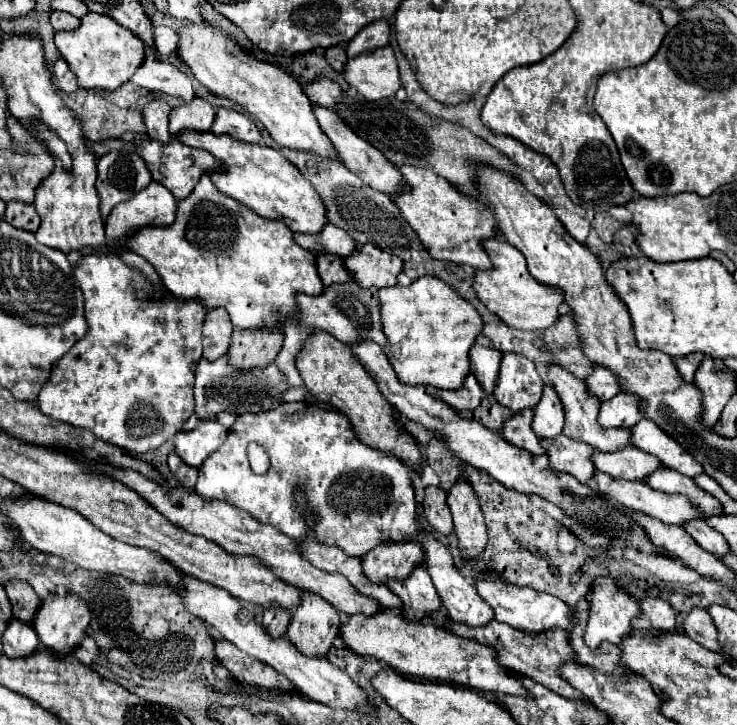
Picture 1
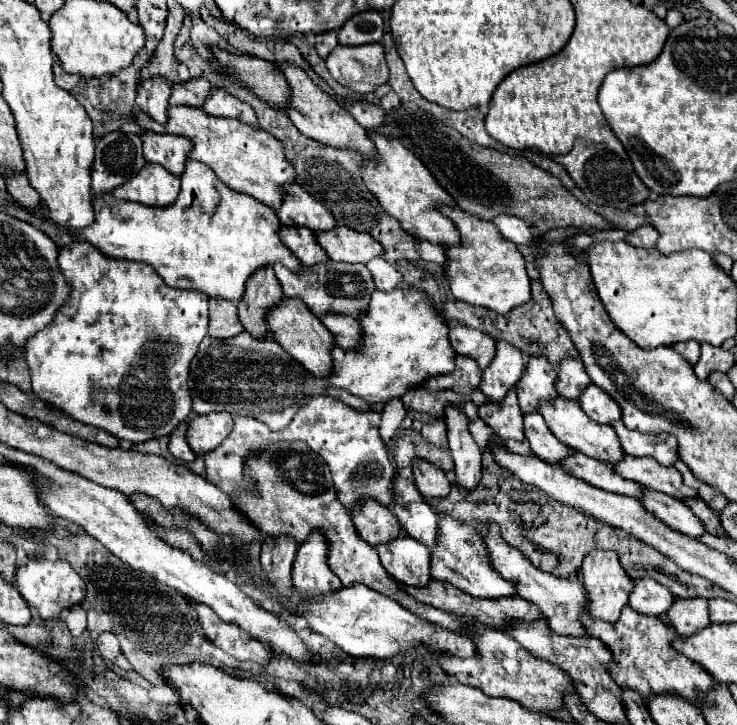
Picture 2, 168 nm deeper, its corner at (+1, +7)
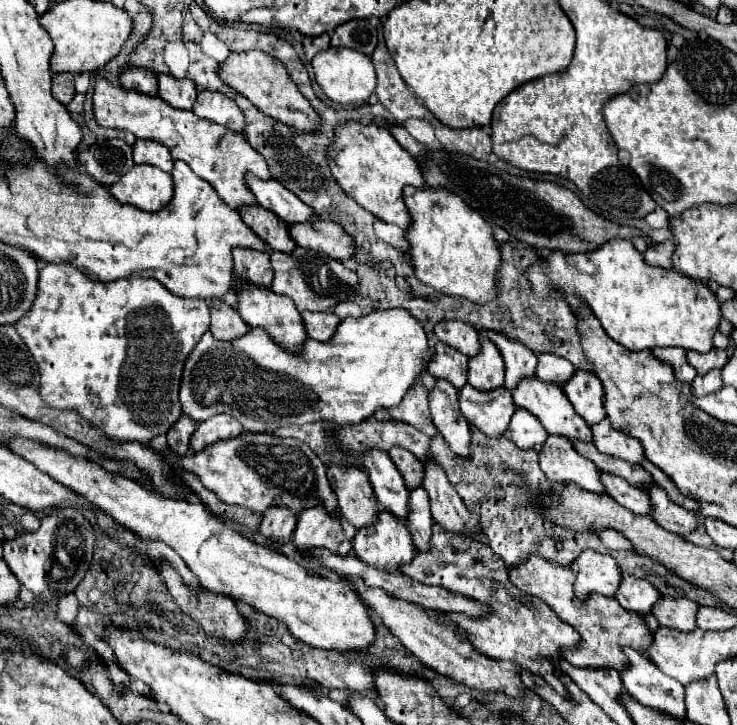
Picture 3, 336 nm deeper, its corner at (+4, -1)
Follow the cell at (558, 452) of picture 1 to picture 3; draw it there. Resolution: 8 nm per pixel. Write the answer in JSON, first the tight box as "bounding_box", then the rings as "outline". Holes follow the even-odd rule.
{"bounding_box":[508,408,548,450],"outline":[[[516,408],[508,426],[508,436],[522,450],[538,450],[544,446],[548,432],[544,432],[536,416],[524,412],[524,408]]]}

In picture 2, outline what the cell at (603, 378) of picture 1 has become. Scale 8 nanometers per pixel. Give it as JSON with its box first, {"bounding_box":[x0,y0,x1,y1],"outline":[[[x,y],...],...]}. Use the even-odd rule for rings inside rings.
{"bounding_box":[555,358,591,398],"outline":[[[569,358],[569,360],[561,360],[559,368],[557,368],[557,380],[555,380],[555,388],[557,394],[567,396],[567,398],[579,398],[581,390],[591,384],[583,362]]]}

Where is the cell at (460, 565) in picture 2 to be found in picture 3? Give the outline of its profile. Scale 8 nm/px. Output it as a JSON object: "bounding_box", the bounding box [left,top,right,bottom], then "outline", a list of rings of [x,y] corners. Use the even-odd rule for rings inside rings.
{"bounding_box":[408,488,432,552],"outline":[[[416,488],[410,492],[410,516],[408,516],[408,530],[414,538],[414,544],[420,552],[428,552],[432,540],[432,514],[428,504],[428,492],[424,488]]]}

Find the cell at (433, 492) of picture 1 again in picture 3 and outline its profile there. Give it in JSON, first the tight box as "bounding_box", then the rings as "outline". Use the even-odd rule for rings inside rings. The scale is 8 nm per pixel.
{"bounding_box":[390,448,424,490],"outline":[[[392,448],[390,458],[396,464],[396,468],[400,470],[400,474],[404,476],[404,482],[406,482],[408,490],[422,486],[424,464],[420,460],[416,460],[416,456],[412,456],[412,452],[408,452],[404,448]]]}

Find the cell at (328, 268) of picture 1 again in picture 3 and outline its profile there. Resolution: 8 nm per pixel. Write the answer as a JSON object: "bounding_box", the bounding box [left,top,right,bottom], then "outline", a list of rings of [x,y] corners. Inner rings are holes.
{"bounding_box":[240,206,296,252],"outline":[[[248,206],[240,210],[240,216],[266,244],[270,244],[272,250],[280,250],[280,252],[296,250],[296,242],[288,232],[288,224],[282,222],[272,212],[264,210],[262,206]]]}

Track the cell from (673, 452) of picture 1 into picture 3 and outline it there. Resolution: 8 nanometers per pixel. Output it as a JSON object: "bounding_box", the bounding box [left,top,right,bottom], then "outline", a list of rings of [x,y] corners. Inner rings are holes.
{"bounding_box":[592,418,646,466],"outline":[[[608,418],[594,424],[592,434],[594,434],[596,448],[608,456],[620,456],[622,460],[628,460],[630,464],[638,464],[638,466],[640,466],[640,460],[646,460],[644,448],[640,448],[640,442],[636,438],[626,436],[620,430],[614,430]]]}

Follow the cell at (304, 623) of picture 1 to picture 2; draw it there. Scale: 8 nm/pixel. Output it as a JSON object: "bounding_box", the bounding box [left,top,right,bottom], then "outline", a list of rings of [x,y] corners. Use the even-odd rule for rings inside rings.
{"bounding_box":[293,530,341,596],"outline":[[[313,530],[305,542],[299,544],[293,562],[293,586],[299,596],[317,596],[341,588],[341,580],[327,566],[327,538],[321,530]]]}

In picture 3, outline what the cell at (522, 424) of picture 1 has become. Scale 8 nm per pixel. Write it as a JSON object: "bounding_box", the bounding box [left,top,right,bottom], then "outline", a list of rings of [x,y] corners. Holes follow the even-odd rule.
{"bounding_box":[460,384,516,438],"outline":[[[466,384],[460,390],[460,410],[480,432],[490,438],[500,438],[508,430],[508,420],[512,418],[516,404],[506,388],[496,388],[496,392],[478,392]]]}

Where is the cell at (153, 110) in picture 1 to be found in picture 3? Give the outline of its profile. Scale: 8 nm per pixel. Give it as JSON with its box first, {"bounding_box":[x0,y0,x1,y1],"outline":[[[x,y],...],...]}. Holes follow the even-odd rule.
{"bounding_box":[120,66,158,96],"outline":[[[128,66],[120,74],[120,82],[122,82],[122,88],[126,88],[126,90],[136,90],[136,92],[150,94],[150,96],[158,94],[156,74],[150,72],[150,70],[144,70],[144,68],[132,68],[132,66]]]}

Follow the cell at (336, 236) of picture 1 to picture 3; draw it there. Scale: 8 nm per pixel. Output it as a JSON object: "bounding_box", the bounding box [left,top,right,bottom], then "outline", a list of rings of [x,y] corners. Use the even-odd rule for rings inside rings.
{"bounding_box":[248,176,316,224],"outline":[[[248,176],[248,186],[254,192],[258,204],[274,212],[286,224],[302,224],[316,218],[312,208],[286,190],[278,180],[260,180],[256,176]]]}

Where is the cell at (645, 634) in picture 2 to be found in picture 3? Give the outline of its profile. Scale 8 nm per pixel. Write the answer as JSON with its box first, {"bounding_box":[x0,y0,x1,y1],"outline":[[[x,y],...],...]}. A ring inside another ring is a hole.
{"bounding_box":[510,556,652,672],"outline":[[[530,556],[524,566],[510,570],[510,580],[516,588],[530,596],[538,596],[544,600],[566,624],[570,624],[576,632],[580,632],[580,644],[570,652],[564,652],[564,658],[572,666],[580,668],[616,668],[616,672],[626,672],[628,658],[624,656],[624,648],[634,648],[648,658],[648,648],[652,644],[652,630],[648,628],[646,620],[640,614],[626,612],[616,604],[616,598],[606,598],[600,594],[590,596],[584,604],[574,596],[574,574],[570,567],[558,566],[546,562],[540,556]]]}

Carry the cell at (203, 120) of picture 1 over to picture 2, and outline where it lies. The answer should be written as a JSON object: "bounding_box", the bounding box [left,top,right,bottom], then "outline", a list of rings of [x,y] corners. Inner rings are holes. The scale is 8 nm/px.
{"bounding_box":[169,78,211,106],"outline":[[[193,78],[181,84],[171,86],[171,98],[169,104],[183,104],[183,106],[203,106],[207,94],[211,92],[211,84],[205,78]]]}

